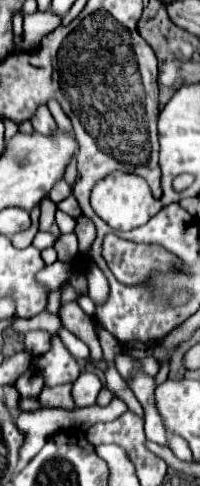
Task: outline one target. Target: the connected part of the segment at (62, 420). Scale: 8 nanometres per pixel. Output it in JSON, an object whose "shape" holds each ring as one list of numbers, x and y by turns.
{"shape":[[114,399,108,407,100,407,100,405,92,405,92,407,84,407,84,409,40,409,40,411,30,411,30,413,20,413,16,417,16,427,20,429,20,433,24,435,24,443,20,447,20,465,26,465,40,449,42,445,58,431,66,431,66,429,82,429,86,431,88,427,92,427,98,421,112,421,118,419,122,413,126,411,126,403,122,399]]}

